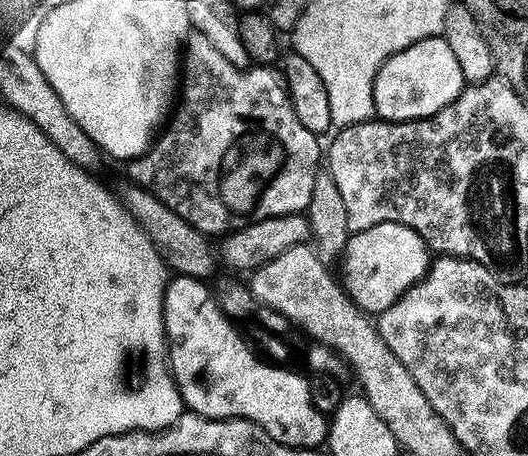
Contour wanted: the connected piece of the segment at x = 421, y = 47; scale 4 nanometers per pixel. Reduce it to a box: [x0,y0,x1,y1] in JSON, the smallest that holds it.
[373,37,466,122]

